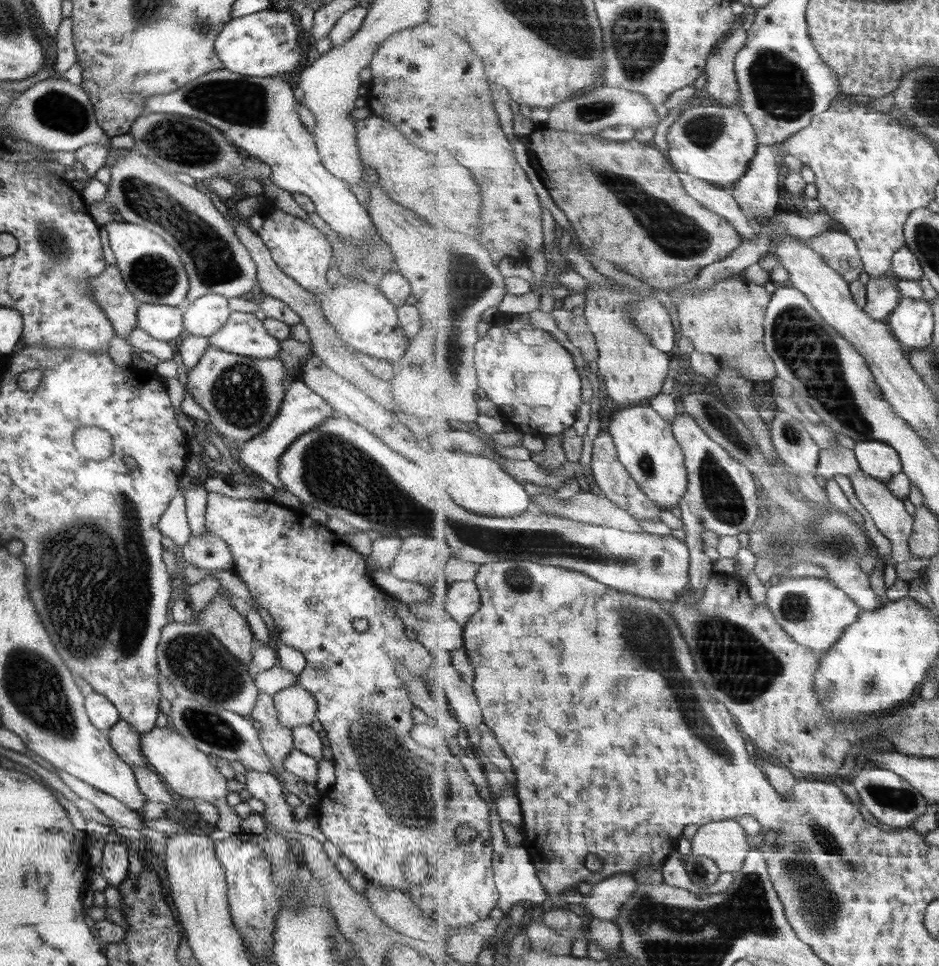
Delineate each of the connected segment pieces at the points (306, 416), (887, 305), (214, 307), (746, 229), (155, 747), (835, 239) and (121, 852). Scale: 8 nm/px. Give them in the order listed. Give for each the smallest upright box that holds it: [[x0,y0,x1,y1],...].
[[239,377,335,490],[865,273,903,322],[183,293,230,337],[680,172,757,240],[140,726,240,833],[806,231,864,283],[98,842,127,887]]

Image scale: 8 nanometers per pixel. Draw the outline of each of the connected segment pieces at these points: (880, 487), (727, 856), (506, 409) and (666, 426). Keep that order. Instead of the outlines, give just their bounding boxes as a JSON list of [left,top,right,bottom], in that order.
[[848,471,917,563],[690,819,752,876],[476,315,581,437],[608,405,688,508]]

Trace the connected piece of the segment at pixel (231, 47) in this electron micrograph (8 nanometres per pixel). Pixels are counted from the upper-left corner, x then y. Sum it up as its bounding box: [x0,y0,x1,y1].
[214,10,301,78]

